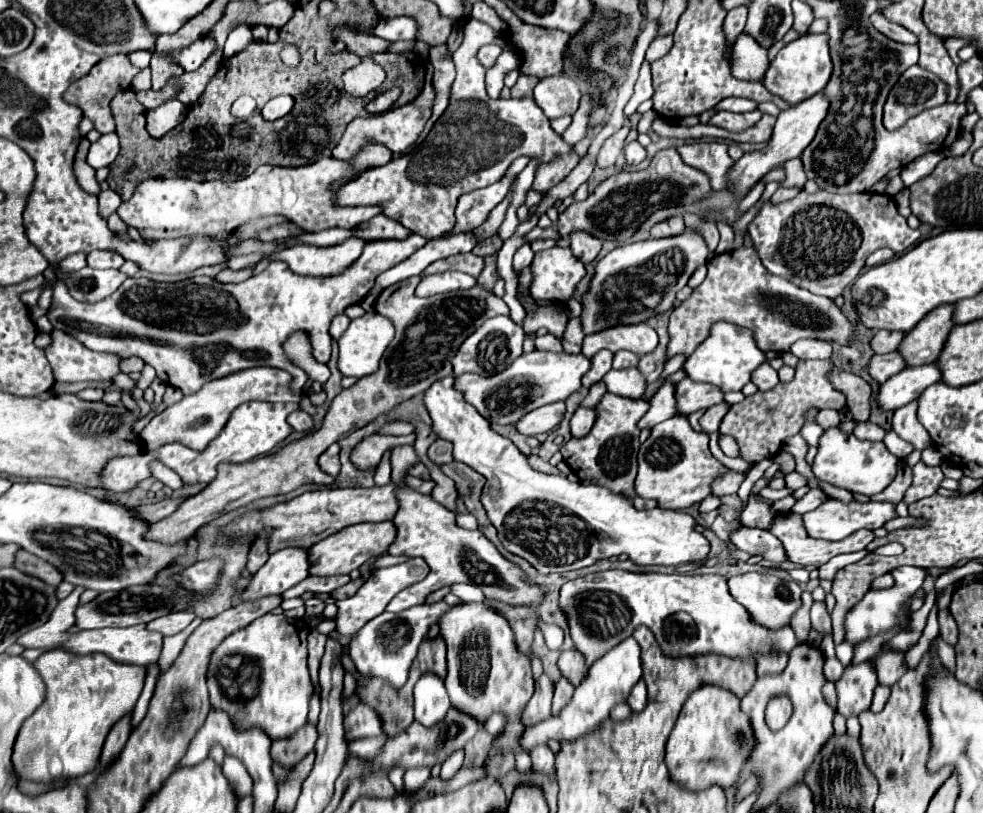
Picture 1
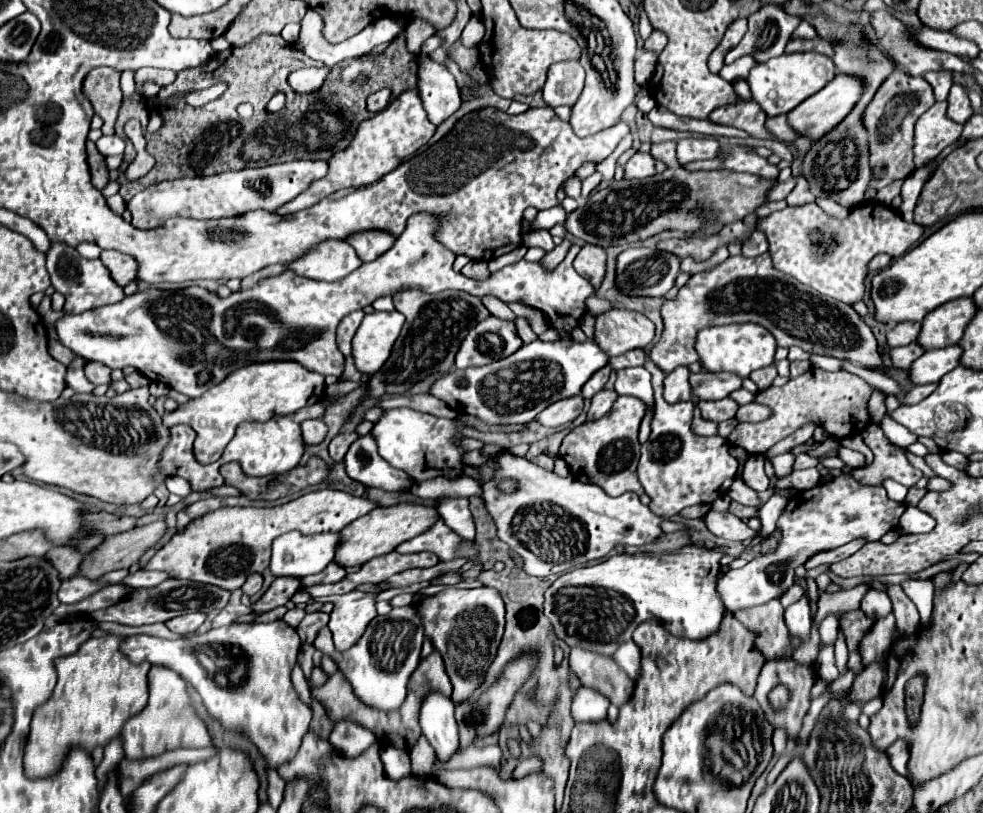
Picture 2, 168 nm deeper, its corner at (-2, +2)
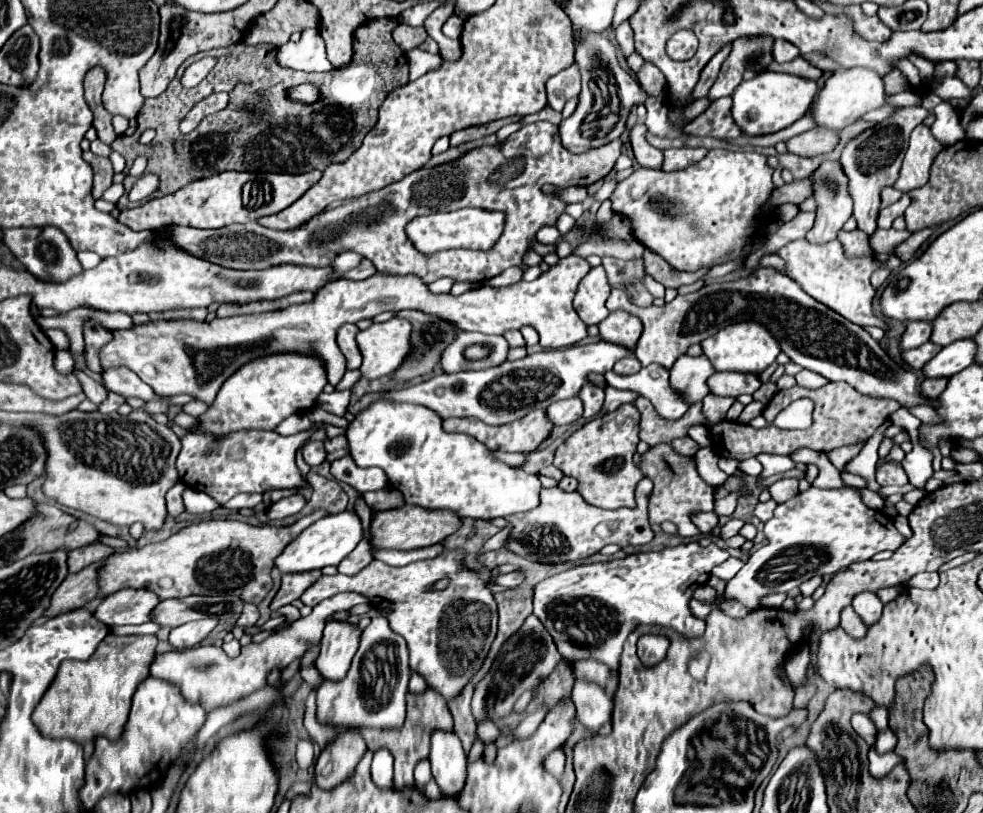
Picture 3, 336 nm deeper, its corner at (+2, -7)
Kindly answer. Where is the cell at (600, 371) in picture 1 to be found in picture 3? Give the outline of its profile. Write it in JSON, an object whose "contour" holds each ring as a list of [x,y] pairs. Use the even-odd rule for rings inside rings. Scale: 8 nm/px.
{"contour":[[[588,381],[582,387],[582,391],[578,393],[578,397],[584,403],[584,419],[596,417],[598,411],[600,411],[600,407],[602,407],[602,403],[604,403],[604,391],[602,391],[602,387],[596,387],[594,383]]]}

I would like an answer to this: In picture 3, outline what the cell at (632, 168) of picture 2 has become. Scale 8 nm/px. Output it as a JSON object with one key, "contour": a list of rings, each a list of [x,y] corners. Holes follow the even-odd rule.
{"contour":[[[710,149],[702,161],[682,171],[664,173],[662,169],[640,167],[618,183],[610,199],[614,211],[632,219],[634,237],[644,247],[664,257],[678,271],[694,271],[700,267],[710,267],[714,263],[724,263],[728,259],[740,257],[744,245],[752,237],[764,235],[764,225],[772,219],[772,215],[766,215],[762,211],[762,205],[774,189],[772,173],[774,169],[766,165],[766,155]]]}

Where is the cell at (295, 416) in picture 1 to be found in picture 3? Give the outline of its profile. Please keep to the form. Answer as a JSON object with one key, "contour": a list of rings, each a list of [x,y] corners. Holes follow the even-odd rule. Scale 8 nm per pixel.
{"contour":[[[308,441],[308,443],[302,447],[302,455],[304,455],[304,461],[306,461],[308,465],[320,465],[320,463],[326,459],[324,443],[322,443],[322,441]]]}

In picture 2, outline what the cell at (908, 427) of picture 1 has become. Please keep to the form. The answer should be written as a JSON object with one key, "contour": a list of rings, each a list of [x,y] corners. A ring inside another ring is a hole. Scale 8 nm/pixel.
{"contour":[[[922,384],[922,386],[914,386],[902,400],[902,404],[918,404],[920,400],[924,400],[930,392],[936,390],[938,384]]]}

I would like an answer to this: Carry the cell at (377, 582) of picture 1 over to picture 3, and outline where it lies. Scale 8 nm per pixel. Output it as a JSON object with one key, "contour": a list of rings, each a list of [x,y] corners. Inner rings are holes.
{"contour":[[[328,621],[324,627],[324,637],[320,641],[322,651],[316,659],[316,669],[324,679],[338,681],[346,675],[352,657],[358,651],[362,629],[348,621]]]}

